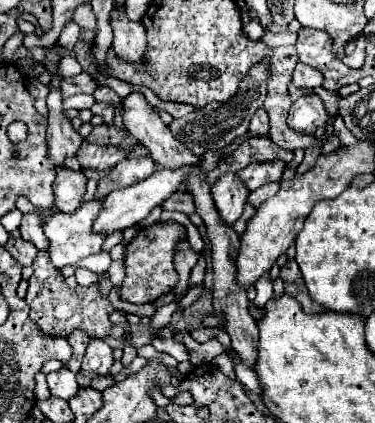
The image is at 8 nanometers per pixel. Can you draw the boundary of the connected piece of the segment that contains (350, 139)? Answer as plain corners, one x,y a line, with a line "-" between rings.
339,115
335,116
335,136
341,140
341,144
353,144
353,142
357,142
357,138
345,128
343,119

